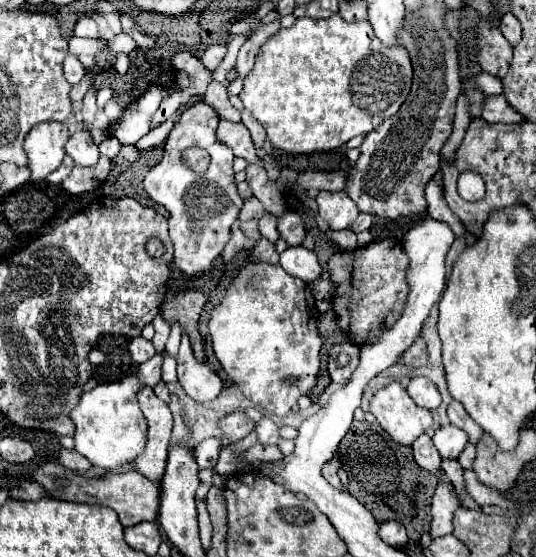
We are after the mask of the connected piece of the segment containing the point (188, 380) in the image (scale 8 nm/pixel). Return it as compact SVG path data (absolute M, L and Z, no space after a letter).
M186 332L182 334L178 352L178 382L184 392L196 402L210 402L222 394L222 380L206 364L200 364L190 348Z

